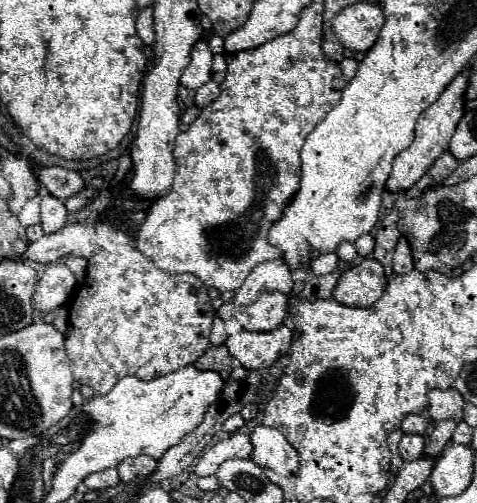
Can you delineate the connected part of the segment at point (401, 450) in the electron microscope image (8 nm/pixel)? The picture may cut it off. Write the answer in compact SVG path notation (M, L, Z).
M404 435L398 445L398 455L404 461L414 461L424 455L424 437L422 435Z

